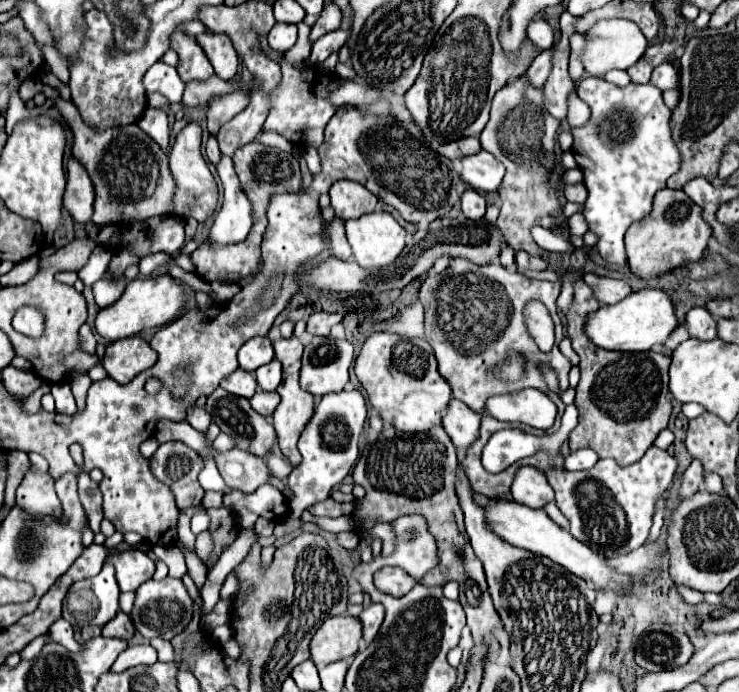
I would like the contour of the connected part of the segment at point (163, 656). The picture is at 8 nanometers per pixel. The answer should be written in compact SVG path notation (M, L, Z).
M151 638L149 644L159 652L159 660L161 662L171 662L173 660L173 646L171 646L171 642L167 642L163 638Z

